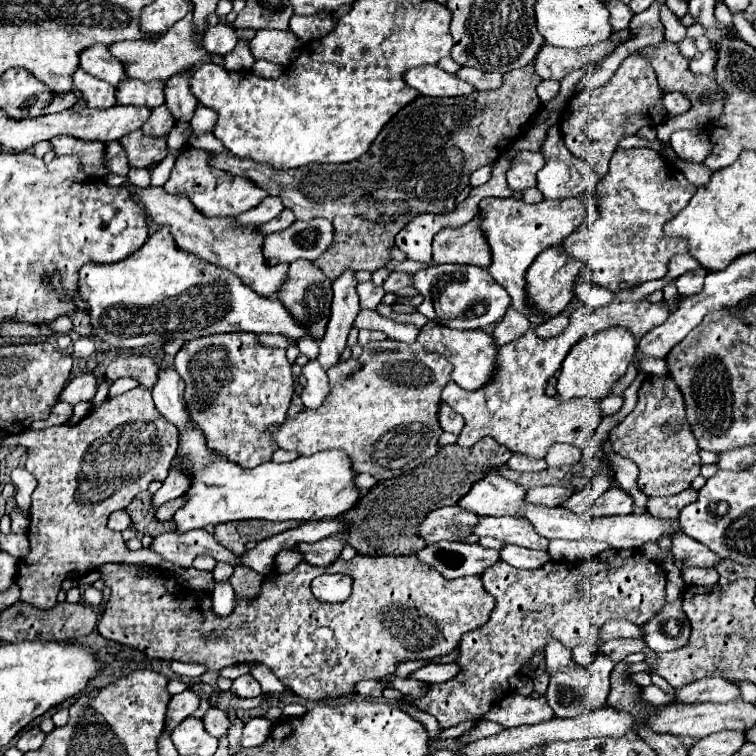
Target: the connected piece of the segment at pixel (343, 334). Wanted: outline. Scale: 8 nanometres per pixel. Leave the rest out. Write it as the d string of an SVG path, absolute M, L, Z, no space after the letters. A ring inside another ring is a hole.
M350 268L348 272L340 274L338 280L332 284L334 288L332 314L328 320L326 334L320 340L320 356L316 358L324 370L328 370L332 364L338 362L340 354L346 348L346 338L354 324L354 318L360 312L356 286L358 286L356 270L350 270Z

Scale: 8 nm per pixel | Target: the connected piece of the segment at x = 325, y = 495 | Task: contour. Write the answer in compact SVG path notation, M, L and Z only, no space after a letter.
M160 368L156 388L152 388L154 404L160 414L172 422L180 432L180 464L192 472L192 486L188 502L176 514L178 534L204 528L208 524L222 524L232 520L324 520L338 518L360 502L364 496L356 484L356 470L346 452L324 450L312 456L298 456L294 462L276 464L266 462L256 468L240 468L206 448L206 440L198 428L192 428L188 408L184 404L184 380L174 368Z

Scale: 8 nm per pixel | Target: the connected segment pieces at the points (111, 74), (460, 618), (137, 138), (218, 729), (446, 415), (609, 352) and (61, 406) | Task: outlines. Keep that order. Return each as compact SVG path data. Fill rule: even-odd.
M96 44L92 48L86 48L80 54L80 68L84 72L92 74L94 78L100 78L112 86L118 86L120 82L128 80L122 62L116 60L108 52L108 48L104 48L104 44Z
M358 554L356 558L352 558L350 562L346 560L336 560L332 566L328 568L318 568L318 566L312 566L308 562L302 562L298 564L292 572L288 574L278 574L276 576L276 582L270 582L270 580L264 580L262 584L262 594L258 598L254 598L252 602L238 602L236 600L236 610L232 616L228 618L220 618L212 612L212 596L210 594L204 594L204 592L186 592L184 596L170 596L166 592L166 578L160 576L160 574L152 574L152 576L140 576L142 568L138 566L126 566L126 564L102 564L100 566L100 572L102 572L102 580L106 582L106 586L112 590L110 594L110 600L106 604L106 610L102 614L102 620L98 622L98 632L112 640L112 642L118 642L122 646L130 646L130 648L136 648L140 652L144 652L148 658L160 658L160 660L178 660L178 662L198 662L198 664L204 664L208 666L208 670L222 670L226 666L232 666L232 664L258 664L262 662L264 666L268 666L276 678L280 682L284 682L294 694L306 698L306 700L320 700L320 698L340 698L340 696L348 696L348 694L354 694L354 686L362 680L382 680L384 676L390 676L390 674L396 674L396 668L400 662L406 662L406 660L420 660L420 658L438 658L438 656L446 656L450 654L452 650L458 648L462 636L470 630L476 630L476 628L482 628L492 610L494 610L494 598L484 590L484 584L480 580L480 576L462 576L462 578L456 578L456 580L446 580L444 576L440 576L440 572L428 568L424 562L420 562L414 554L410 556L362 556ZM326 570L336 570L340 574L346 574L352 578L352 594L346 602L340 602L340 604L322 604L314 598L312 590L310 590L310 582L325 573Z
M136 130L120 138L120 144L124 146L132 168L150 168L154 164L160 164L168 156L166 136L152 138L144 136L142 130Z
M210 708L204 716L204 726L206 730L220 738L220 736L228 736L228 730L230 730L230 720L228 720L228 714L224 710L218 710L218 708Z
M440 404L440 426L444 432L452 432L452 434L460 434L464 428L464 418L460 414L456 414L448 404Z
M608 328L588 338L586 336L580 338L562 362L560 376L556 382L558 400L564 402L572 398L586 398L600 402L602 398L610 396L616 382L626 374L628 364L634 360L634 352L636 352L636 338L626 328Z
M58 402L58 404L52 408L52 412L50 412L50 416L48 416L46 420L36 420L36 424L32 426L32 430L44 430L44 428L48 428L48 426L66 424L70 418L72 418L72 404L68 404L68 402Z

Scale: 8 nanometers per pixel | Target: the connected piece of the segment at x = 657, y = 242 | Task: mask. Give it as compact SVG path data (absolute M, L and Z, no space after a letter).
M616 148L610 160L610 172L604 176L604 180L598 182L596 194L600 202L600 220L592 222L590 226L580 224L580 228L562 242L562 248L568 252L568 256L588 264L588 270L584 274L588 280L604 288L612 288L612 292L636 288L648 280L664 278L670 258L688 252L688 244L684 244L684 240L672 240L670 236L664 236L664 224L688 206L690 198L696 194L696 186L688 184L688 180L684 180L684 174L660 152L650 148Z

